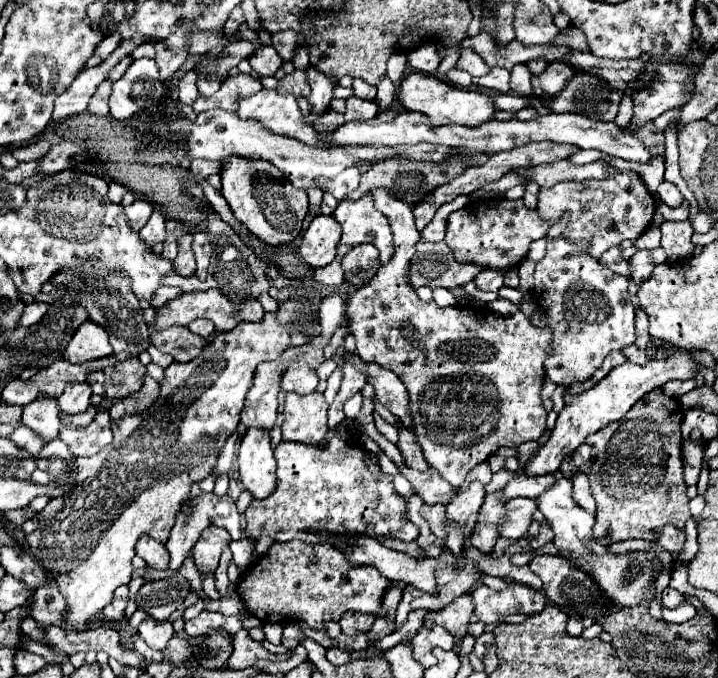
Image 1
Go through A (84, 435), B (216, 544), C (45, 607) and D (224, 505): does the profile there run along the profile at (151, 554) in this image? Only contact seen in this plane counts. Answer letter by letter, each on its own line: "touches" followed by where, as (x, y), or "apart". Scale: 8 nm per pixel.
A: apart
B: apart
C: apart
D: touches (168, 553)

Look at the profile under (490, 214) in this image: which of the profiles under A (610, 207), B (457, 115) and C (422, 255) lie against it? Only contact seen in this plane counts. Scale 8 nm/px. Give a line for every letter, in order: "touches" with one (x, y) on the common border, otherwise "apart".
A: touches (543, 218)
B: apart
C: touches (458, 260)

